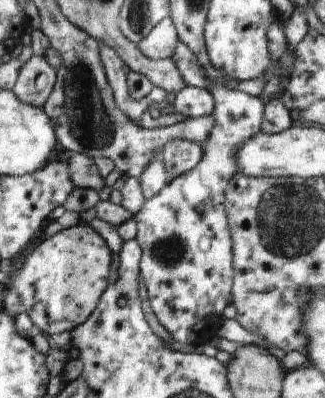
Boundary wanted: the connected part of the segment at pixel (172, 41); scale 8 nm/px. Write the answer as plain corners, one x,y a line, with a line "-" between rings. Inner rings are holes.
167,16
152,27
149,34
138,42
137,48
149,60
167,59
172,58
179,41
172,18

